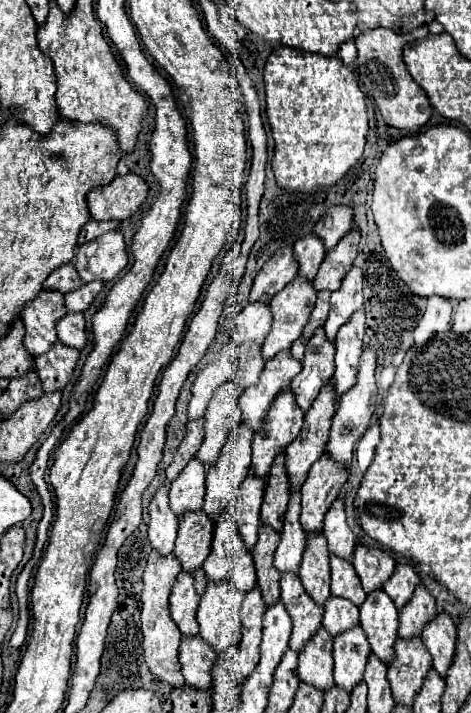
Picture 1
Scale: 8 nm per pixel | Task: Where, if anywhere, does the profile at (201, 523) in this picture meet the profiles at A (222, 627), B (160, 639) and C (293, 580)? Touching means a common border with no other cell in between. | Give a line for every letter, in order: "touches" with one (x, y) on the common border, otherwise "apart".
A: apart
B: touches (178, 560)
C: apart

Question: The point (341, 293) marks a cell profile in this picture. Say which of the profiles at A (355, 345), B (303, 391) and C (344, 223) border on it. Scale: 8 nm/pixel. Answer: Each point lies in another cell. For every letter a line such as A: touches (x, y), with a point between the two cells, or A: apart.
A: touches (346, 322)
B: touches (327, 335)
C: apart

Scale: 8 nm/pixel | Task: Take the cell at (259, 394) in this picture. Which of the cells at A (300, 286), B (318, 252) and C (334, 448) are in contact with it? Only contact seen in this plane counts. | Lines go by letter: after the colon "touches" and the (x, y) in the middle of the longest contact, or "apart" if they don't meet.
A: touches (276, 354)
B: apart
C: apart

